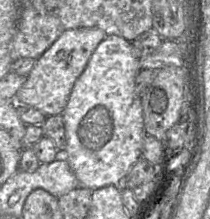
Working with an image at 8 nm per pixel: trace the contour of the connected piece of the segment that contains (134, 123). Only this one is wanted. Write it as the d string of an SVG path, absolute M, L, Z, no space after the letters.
M107 35L76 80L68 104L62 113L67 139L63 156L80 186L93 191L108 185L121 185L130 169L142 157L146 133L141 96L135 89L135 79L140 70L139 57L132 43L118 35Z

